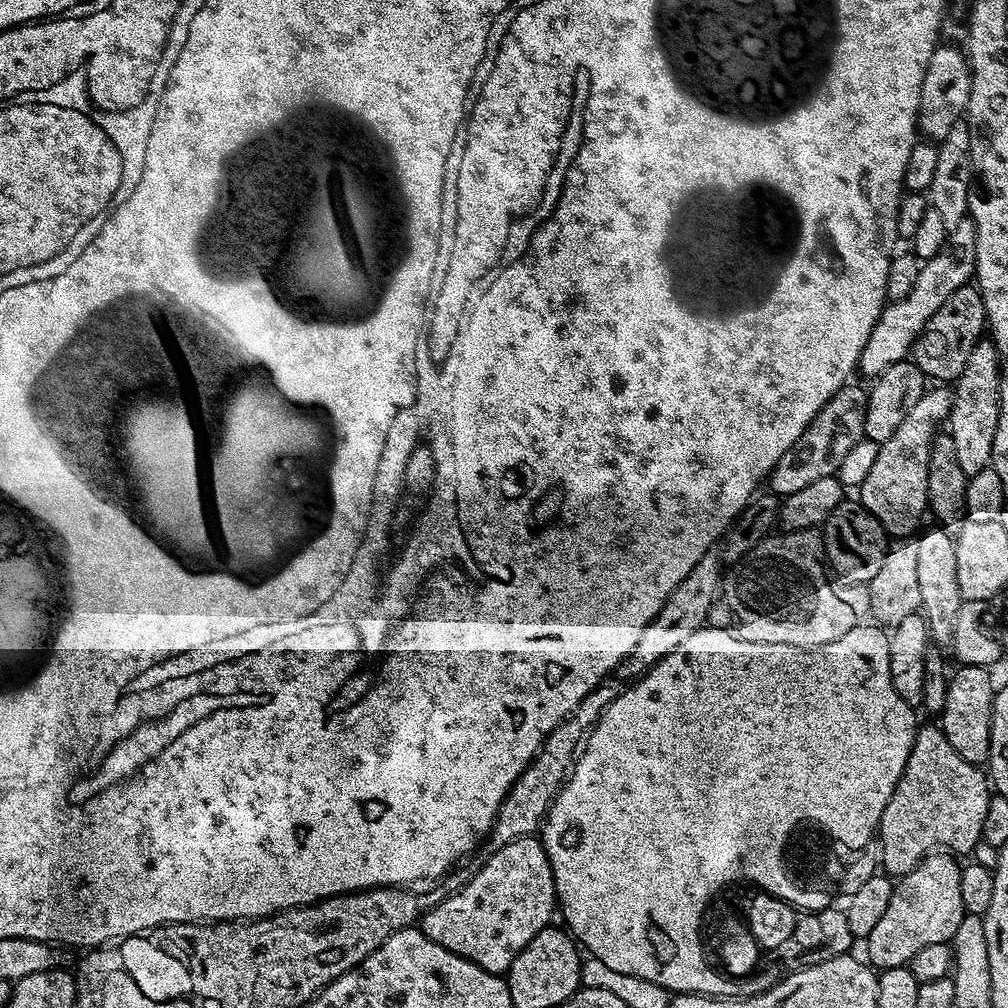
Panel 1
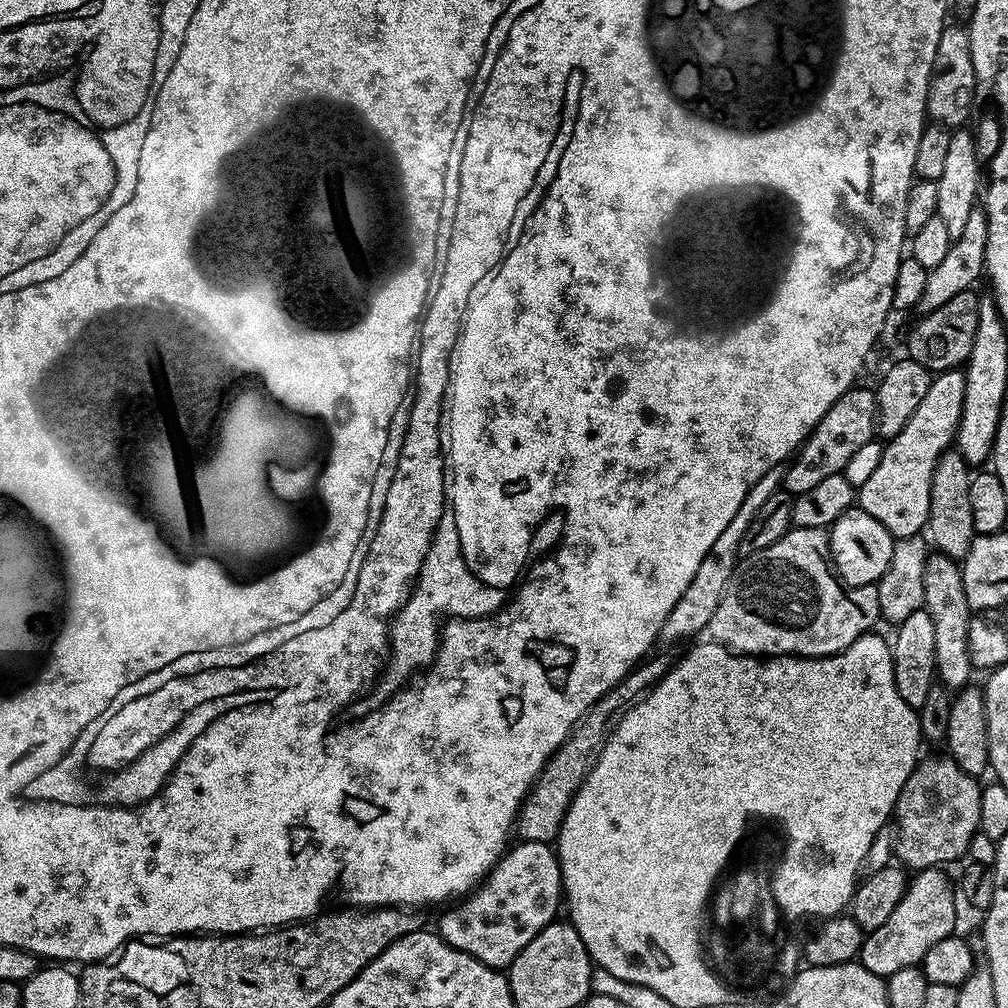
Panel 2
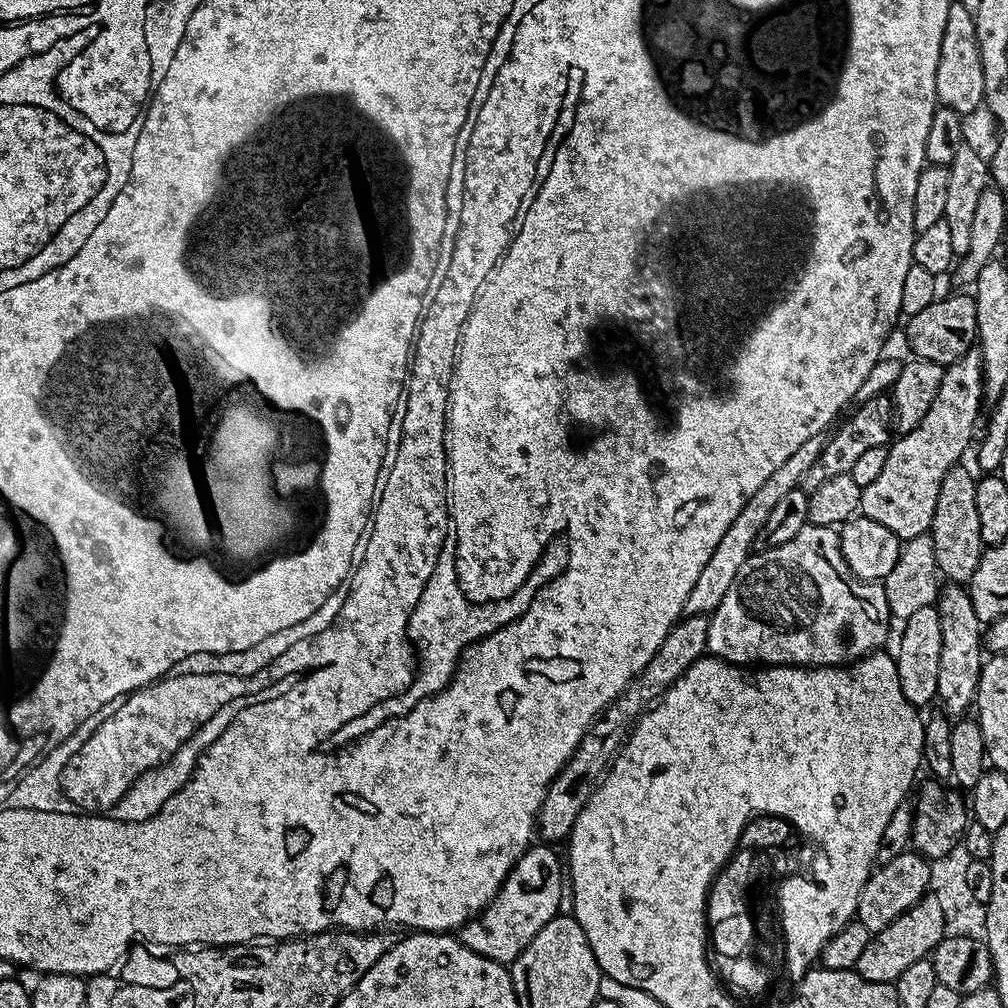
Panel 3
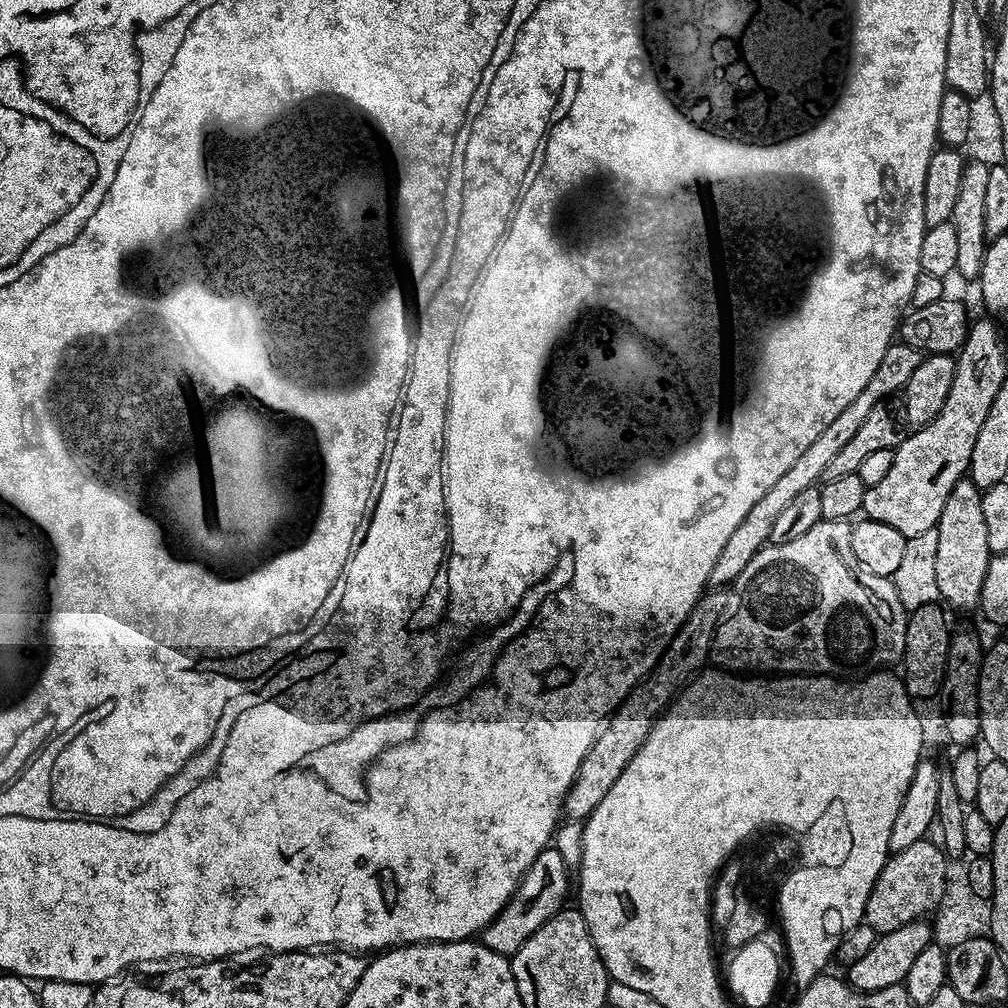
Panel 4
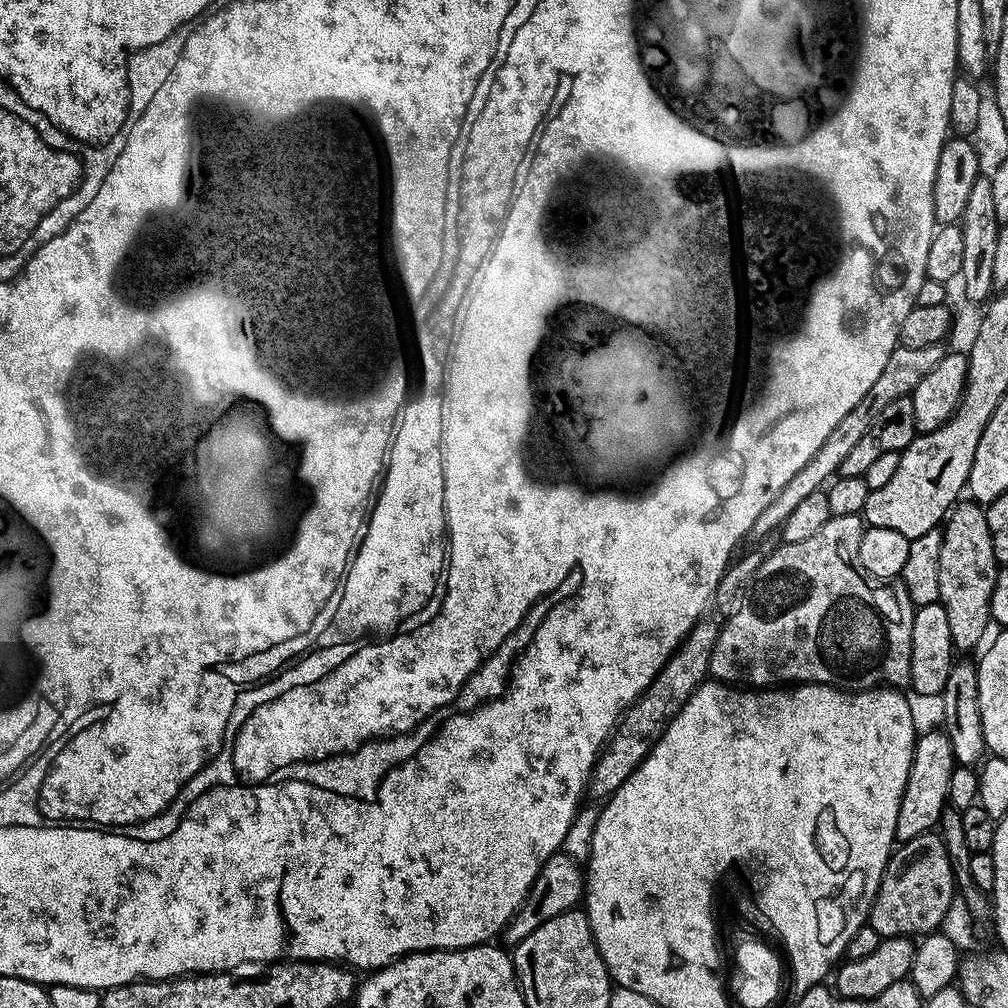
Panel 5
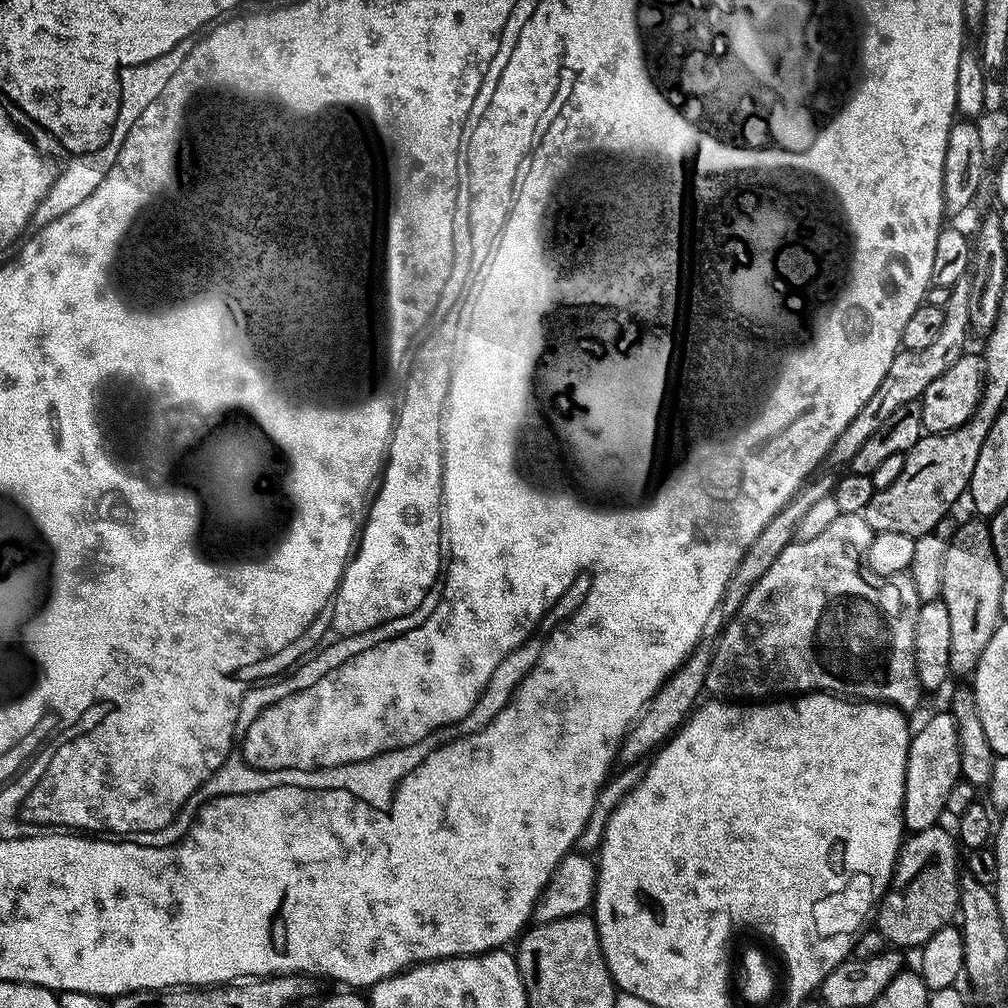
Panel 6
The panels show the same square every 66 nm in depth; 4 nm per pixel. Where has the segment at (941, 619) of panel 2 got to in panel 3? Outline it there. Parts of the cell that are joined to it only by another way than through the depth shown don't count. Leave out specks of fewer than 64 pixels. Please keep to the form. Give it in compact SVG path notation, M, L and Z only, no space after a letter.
M955 582L941 587L935 606L938 618L942 618L942 659L938 666L936 700L945 716L964 718L975 705L980 670L986 659L982 651L982 625L978 614L974 614L974 602L970 602L967 587Z

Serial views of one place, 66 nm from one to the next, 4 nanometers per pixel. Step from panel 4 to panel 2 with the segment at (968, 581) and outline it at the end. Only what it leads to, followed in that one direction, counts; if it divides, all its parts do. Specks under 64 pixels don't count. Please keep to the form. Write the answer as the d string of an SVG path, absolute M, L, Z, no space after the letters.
M955 450L944 452L934 466L934 478L930 482L930 514L926 525L926 536L931 547L941 556L963 561L970 550L970 542L977 535L974 530L974 513L970 510L970 482L973 473L970 466Z

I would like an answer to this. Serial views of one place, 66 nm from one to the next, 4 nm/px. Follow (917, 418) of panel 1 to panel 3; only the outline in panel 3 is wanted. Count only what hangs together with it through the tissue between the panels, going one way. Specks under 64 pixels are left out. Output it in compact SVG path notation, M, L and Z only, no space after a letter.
M973 346L969 352L962 354L962 358L945 367L938 394L922 422L918 422L914 430L897 435L887 445L888 453L882 471L860 493L863 516L886 526L886 530L893 532L902 542L925 535L932 527L942 478L946 478L948 471L965 459L964 451L968 443L970 448L977 435L976 419L980 416L980 407L985 407L985 404L982 358L979 347Z

